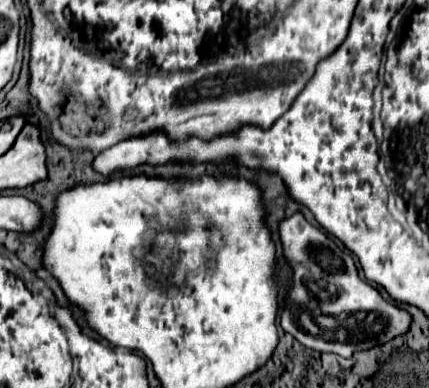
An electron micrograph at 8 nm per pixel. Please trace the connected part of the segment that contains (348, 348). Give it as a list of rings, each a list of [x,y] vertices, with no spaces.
[[[294,213],[280,223],[280,239],[284,255],[294,267],[292,295],[280,313],[280,325],[296,341],[320,353],[348,357],[408,331],[412,315],[384,301],[370,283],[362,281],[352,257],[342,251],[334,239],[326,237],[326,233],[312,227],[302,213]]]

